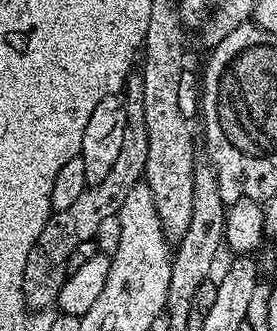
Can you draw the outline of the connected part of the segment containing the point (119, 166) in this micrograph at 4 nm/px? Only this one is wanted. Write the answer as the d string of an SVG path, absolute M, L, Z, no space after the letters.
M132 73L127 76L125 96L127 95L127 135L121 138L121 153L117 153L117 161L113 161L113 169L109 169L109 177L105 181L88 186L87 190L69 205L69 209L54 212L47 220L45 229L41 229L41 237L33 245L29 257L25 261L23 274L23 296L27 306L32 309L55 307L59 301L61 285L67 280L69 266L67 262L71 254L82 243L87 243L99 231L99 226L107 218L118 212L119 206L127 199L129 189L144 178L149 157L149 137L145 133L145 117L143 116L143 76Z

